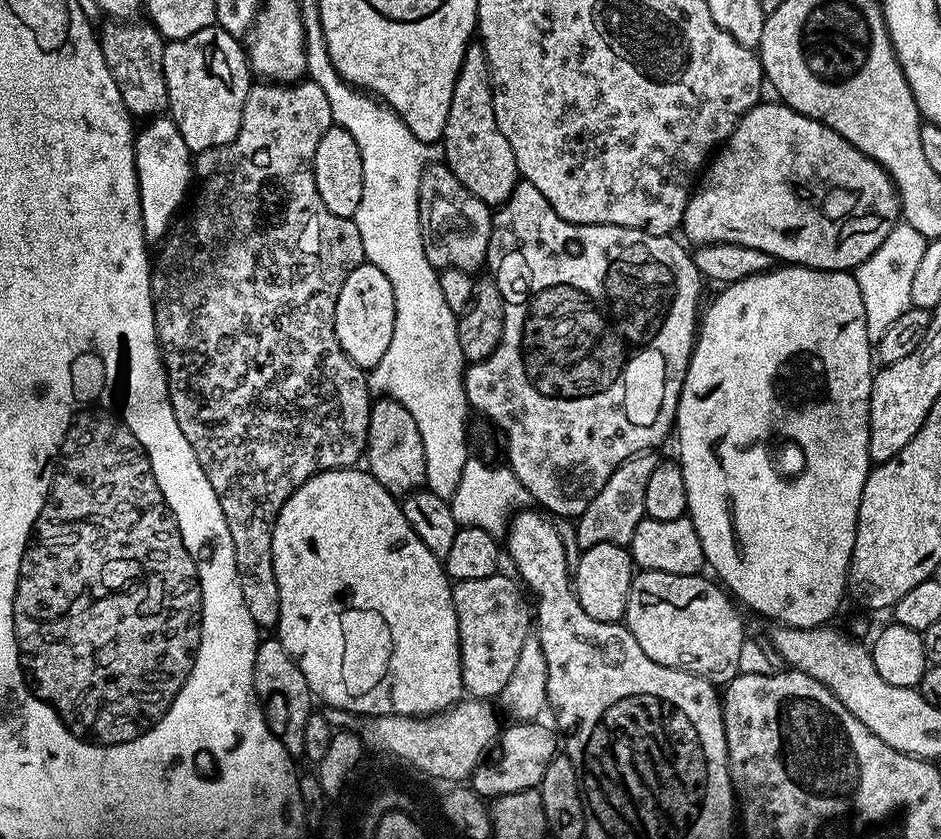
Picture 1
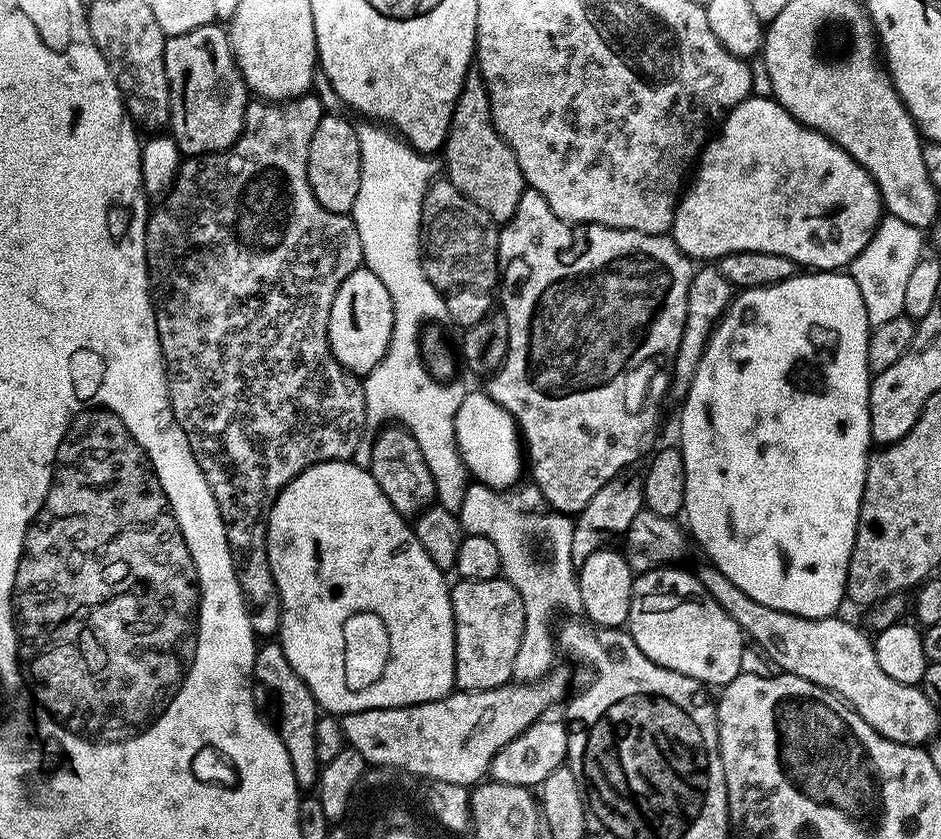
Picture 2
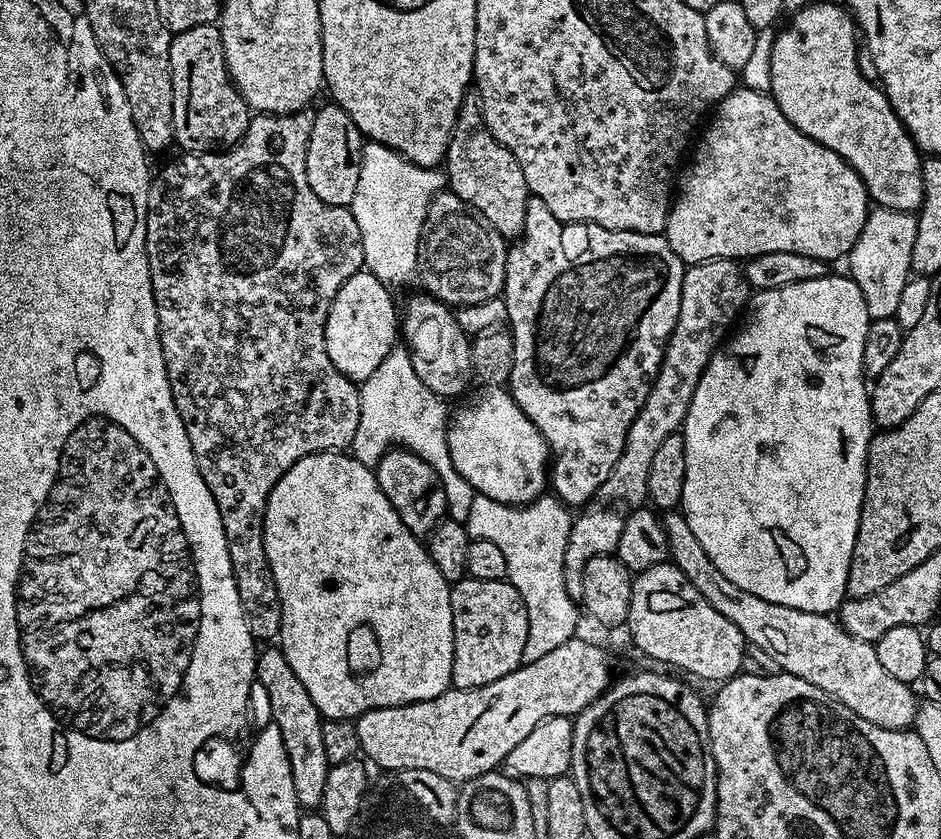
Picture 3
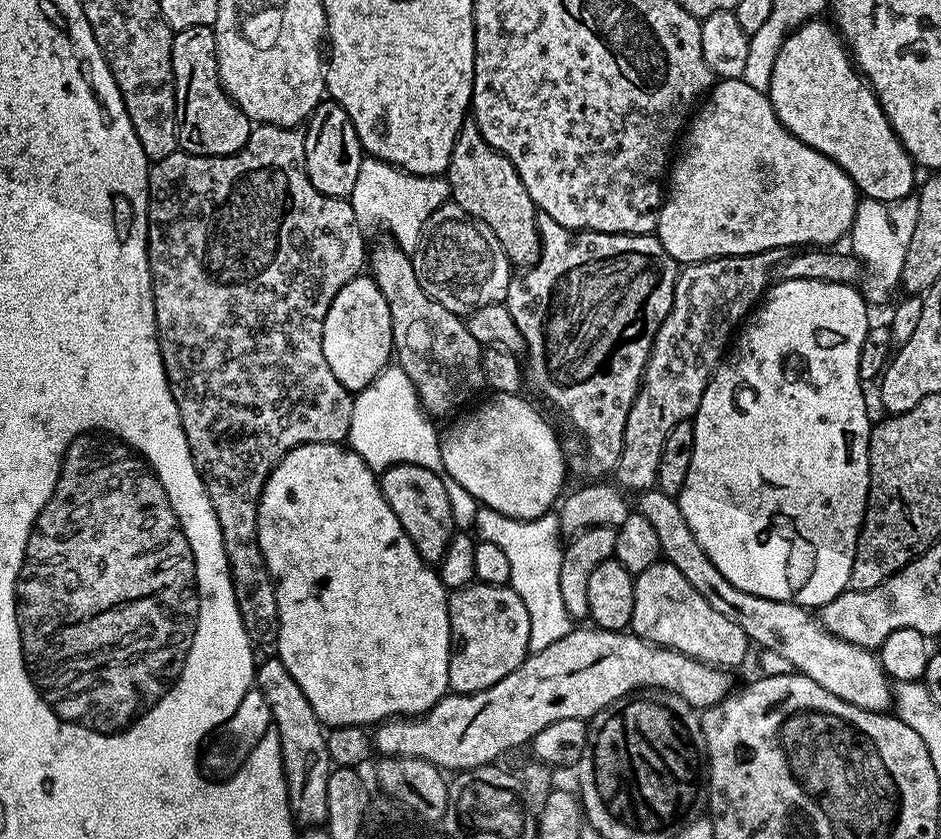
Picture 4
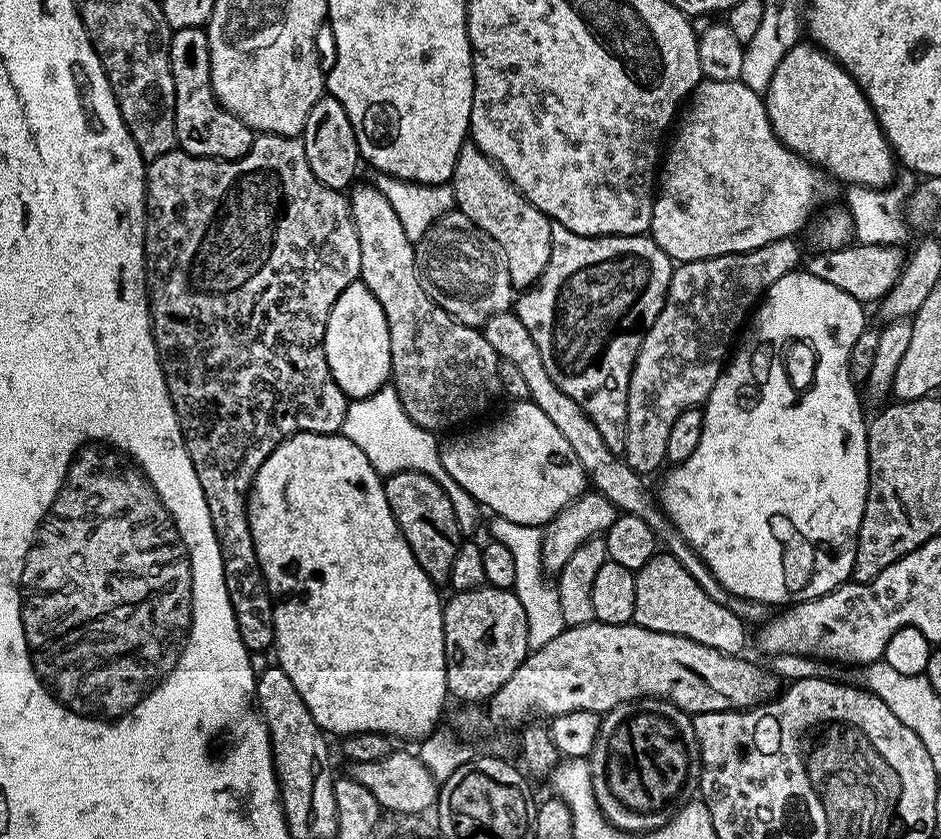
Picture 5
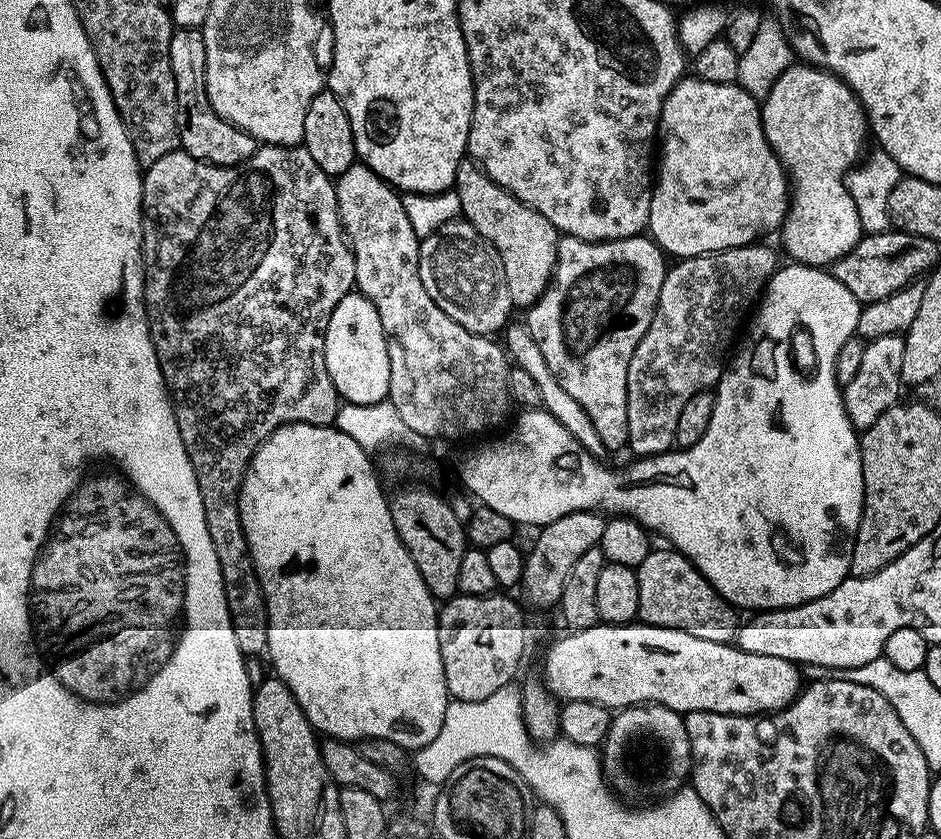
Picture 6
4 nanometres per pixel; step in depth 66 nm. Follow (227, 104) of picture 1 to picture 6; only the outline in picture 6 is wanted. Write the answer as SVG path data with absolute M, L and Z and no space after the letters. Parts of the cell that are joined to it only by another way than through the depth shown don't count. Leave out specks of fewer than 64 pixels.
M176 28L170 42L170 62L176 83L176 125L180 148L207 164L234 166L246 162L256 152L258 141L241 128L223 120L210 106L204 81L206 70L206 42L199 28Z

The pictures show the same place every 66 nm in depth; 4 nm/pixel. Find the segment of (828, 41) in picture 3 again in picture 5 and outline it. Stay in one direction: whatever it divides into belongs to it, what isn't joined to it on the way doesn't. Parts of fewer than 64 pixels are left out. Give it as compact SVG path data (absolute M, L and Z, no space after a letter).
M797 42L788 51L786 58L778 62L778 70L774 70L774 78L770 78L770 86L763 97L768 121L778 139L790 151L819 166L829 177L837 176L845 180L848 186L865 184L867 188L886 188L893 183L894 156L870 102L852 75L823 48L817 48L811 42Z

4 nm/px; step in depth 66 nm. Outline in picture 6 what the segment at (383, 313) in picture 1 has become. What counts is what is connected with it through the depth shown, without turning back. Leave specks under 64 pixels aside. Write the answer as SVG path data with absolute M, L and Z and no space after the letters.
M347 292L334 306L324 335L324 357L330 382L334 382L341 401L350 404L377 404L388 399L390 358L388 335L382 330L382 318L370 298L361 292Z

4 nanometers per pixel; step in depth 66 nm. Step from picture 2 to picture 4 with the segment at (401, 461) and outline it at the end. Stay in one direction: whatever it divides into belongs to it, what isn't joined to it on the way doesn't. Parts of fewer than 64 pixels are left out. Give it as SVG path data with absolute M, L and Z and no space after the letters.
M395 464L379 473L378 483L390 510L398 518L398 522L404 528L404 532L410 538L410 542L416 547L416 552L429 565L436 566L445 559L448 546L454 536L452 511L450 510L450 498L446 494L444 476L434 470L426 470L426 466L414 466L413 464Z

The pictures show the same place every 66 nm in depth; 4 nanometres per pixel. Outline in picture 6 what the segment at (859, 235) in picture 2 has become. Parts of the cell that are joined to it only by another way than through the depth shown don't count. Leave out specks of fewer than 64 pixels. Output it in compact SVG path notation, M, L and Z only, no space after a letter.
M695 74L685 75L670 90L666 102L660 111L658 129L658 153L660 152L660 169L655 169L652 197L650 198L650 218L646 229L647 235L656 241L661 252L672 258L710 255L714 252L726 251L736 247L746 247L757 243L767 232L781 227L784 217L788 215L790 203L790 181L786 169L780 165L780 159L768 145L766 134L762 130L760 117L761 101L750 95L739 83L723 84L722 82L706 82Z

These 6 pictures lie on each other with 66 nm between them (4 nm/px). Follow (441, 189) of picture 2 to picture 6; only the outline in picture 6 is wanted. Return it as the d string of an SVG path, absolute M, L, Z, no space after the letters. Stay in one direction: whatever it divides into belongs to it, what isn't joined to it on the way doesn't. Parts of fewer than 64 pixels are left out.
M457 218L423 237L418 274L435 305L463 329L489 337L507 327L514 305L506 288L502 258L498 258L498 250L472 224Z

